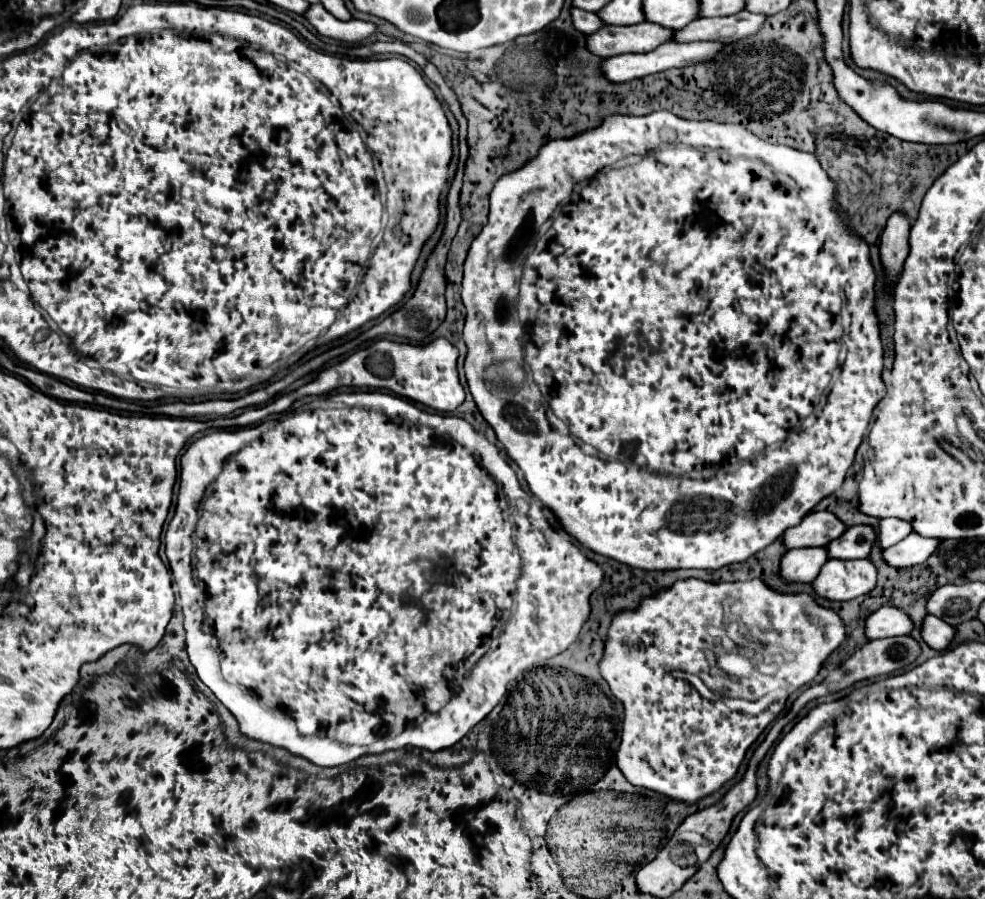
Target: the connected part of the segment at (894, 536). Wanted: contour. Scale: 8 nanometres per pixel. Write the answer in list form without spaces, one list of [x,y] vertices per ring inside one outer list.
[[[884,519],[876,527],[876,537],[878,537],[876,545],[882,549],[888,549],[890,545],[908,537],[910,533],[912,533],[912,527],[908,527],[908,523],[904,523],[902,519]]]

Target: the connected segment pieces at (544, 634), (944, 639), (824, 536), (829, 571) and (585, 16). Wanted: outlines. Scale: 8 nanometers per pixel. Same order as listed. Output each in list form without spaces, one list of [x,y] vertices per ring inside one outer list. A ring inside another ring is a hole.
[[[388,391],[340,393],[315,399],[297,413],[277,421],[265,420],[240,431],[208,433],[190,443],[180,457],[178,503],[168,523],[164,543],[182,603],[188,659],[200,681],[236,717],[240,733],[248,739],[284,747],[300,755],[300,745],[294,745],[294,729],[298,729],[300,735],[320,735],[344,745],[370,745],[376,739],[392,739],[406,727],[416,727],[416,731],[422,729],[420,747],[442,751],[456,745],[478,725],[504,697],[506,685],[524,669],[560,655],[578,639],[582,625],[590,617],[590,595],[602,585],[604,571],[570,539],[552,529],[542,505],[530,491],[520,486],[523,479],[524,483],[526,481],[524,473],[508,457],[498,437],[490,441],[478,435],[474,427],[470,433],[468,421],[428,413],[418,409],[413,401]],[[340,393],[350,395],[352,405],[346,405],[346,397],[340,398]]]
[[[926,615],[922,621],[922,641],[936,651],[944,651],[952,637],[954,637],[956,629],[948,627],[948,623],[944,623],[942,619],[936,619],[932,615]]]
[[[820,511],[806,515],[796,527],[784,531],[782,543],[788,551],[802,547],[824,547],[830,541],[838,539],[844,531],[846,527],[836,515],[828,511]]]
[[[830,559],[812,581],[818,597],[828,601],[850,601],[866,595],[876,585],[876,567],[868,559],[838,561]]]
[[[570,9],[570,17],[572,17],[572,25],[576,31],[590,35],[592,31],[596,31],[596,27],[602,27],[604,23],[600,23],[600,19],[596,19],[596,13],[588,13],[588,11],[580,11],[580,9]]]

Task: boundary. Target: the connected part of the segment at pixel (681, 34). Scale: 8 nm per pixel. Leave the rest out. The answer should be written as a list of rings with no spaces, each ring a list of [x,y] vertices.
[[[740,11],[728,17],[712,17],[712,19],[694,19],[682,29],[676,29],[672,41],[676,43],[692,43],[692,41],[726,41],[732,43],[746,35],[756,33],[766,17],[752,15],[750,11]]]

